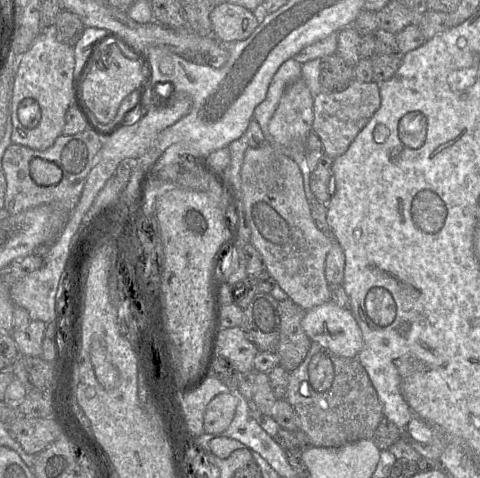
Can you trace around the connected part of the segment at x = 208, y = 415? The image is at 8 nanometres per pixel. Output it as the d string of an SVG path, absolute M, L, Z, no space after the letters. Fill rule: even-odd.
M220 393L212 398L204 412L204 432L219 435L234 419L237 398L232 393Z

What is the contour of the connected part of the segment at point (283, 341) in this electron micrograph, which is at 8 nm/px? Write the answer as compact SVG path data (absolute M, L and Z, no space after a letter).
M290 298L279 301L280 340L277 353L288 372L296 369L306 358L312 341L302 327L306 311Z

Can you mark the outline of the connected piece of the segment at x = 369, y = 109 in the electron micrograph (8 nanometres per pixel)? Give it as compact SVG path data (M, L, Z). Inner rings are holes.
M353 80L341 92L322 91L315 96L313 131L320 137L325 154L332 159L343 155L359 132L371 120L380 105L380 88L376 82Z

